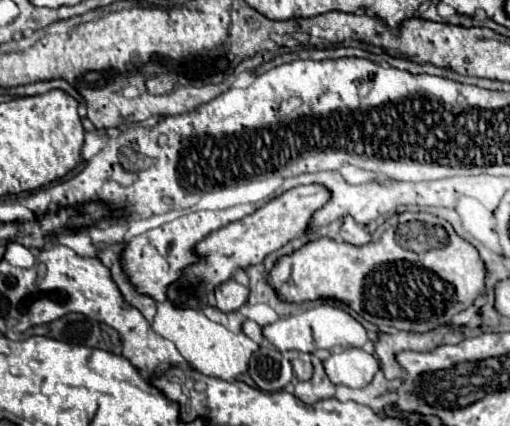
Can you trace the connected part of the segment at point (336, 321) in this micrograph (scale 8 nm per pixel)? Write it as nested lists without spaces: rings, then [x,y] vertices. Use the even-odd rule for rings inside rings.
[[[320,304],[320,306],[310,308],[310,310],[306,310],[302,314],[296,314],[296,316],[280,318],[278,322],[264,326],[264,336],[280,352],[300,350],[300,352],[310,352],[310,354],[314,350],[320,350],[320,348],[332,350],[336,346],[342,346],[342,348],[358,346],[358,348],[362,348],[368,340],[366,330],[358,320],[354,320],[342,308],[334,308],[334,306],[328,306],[328,304]]]

